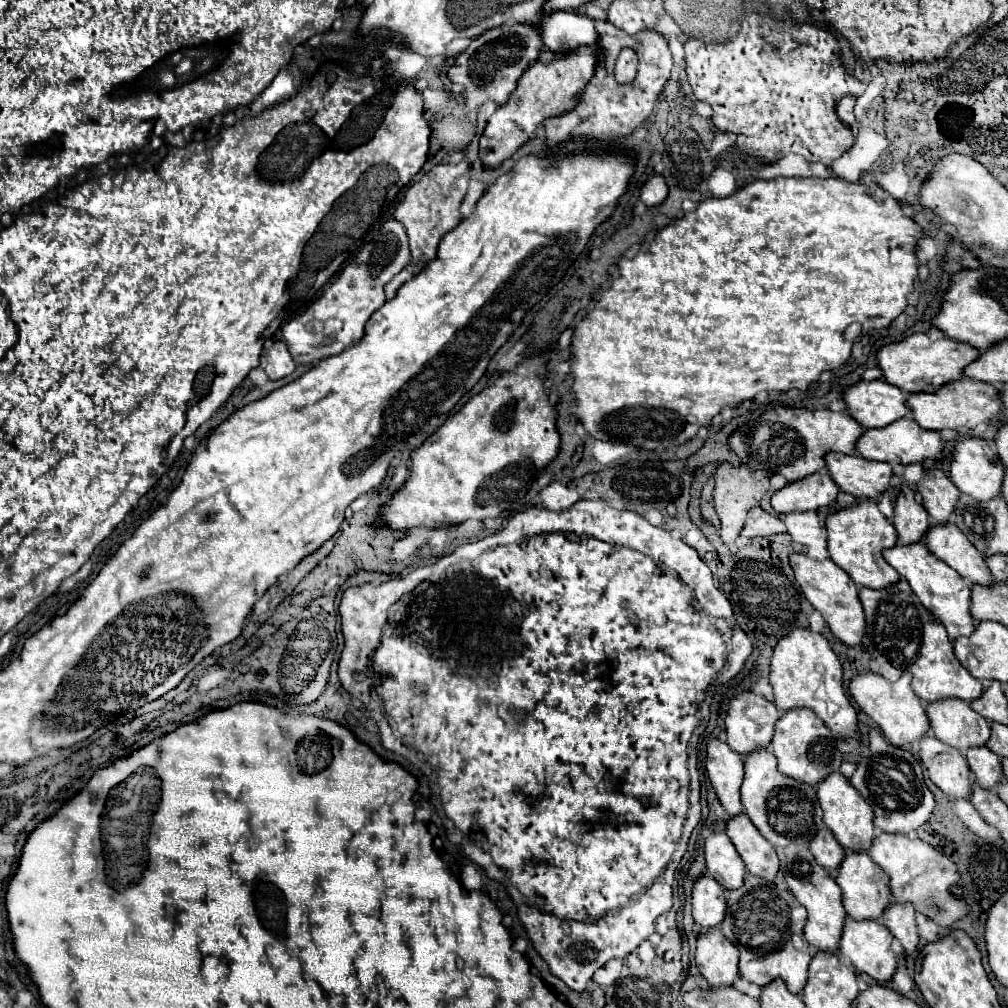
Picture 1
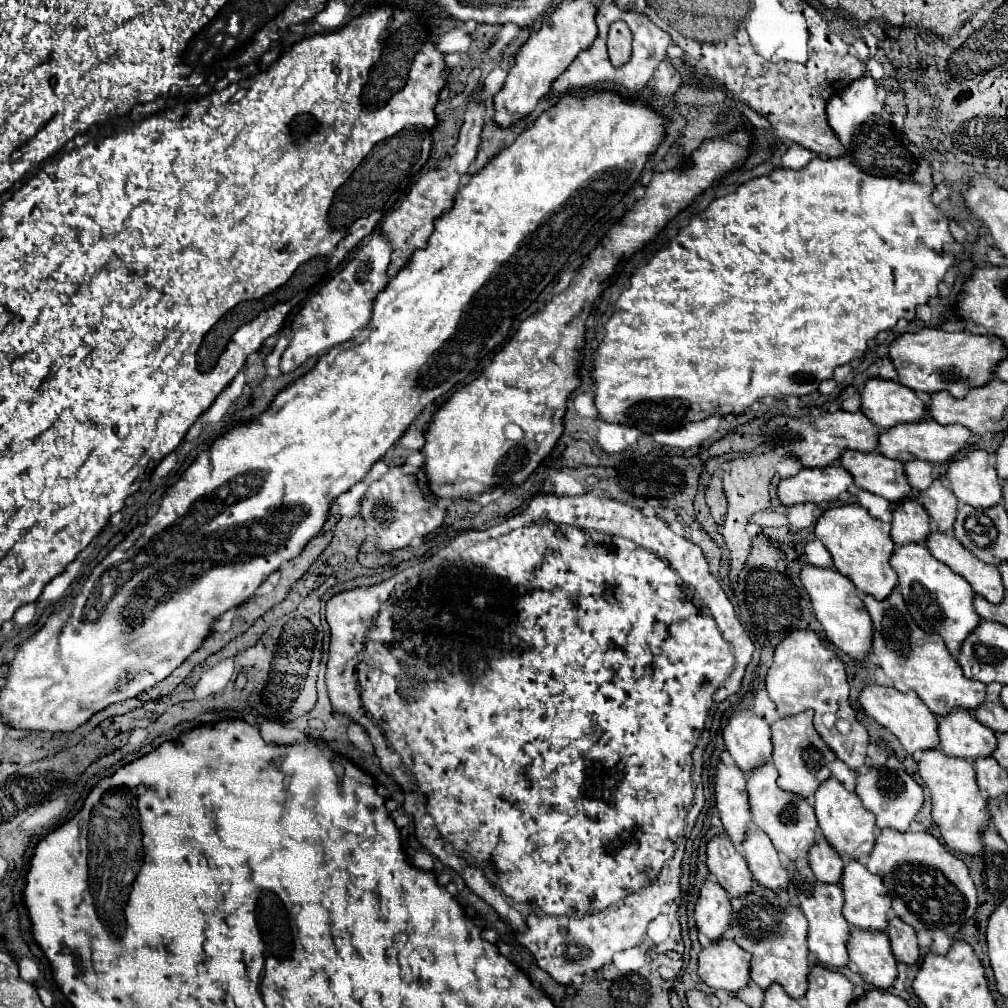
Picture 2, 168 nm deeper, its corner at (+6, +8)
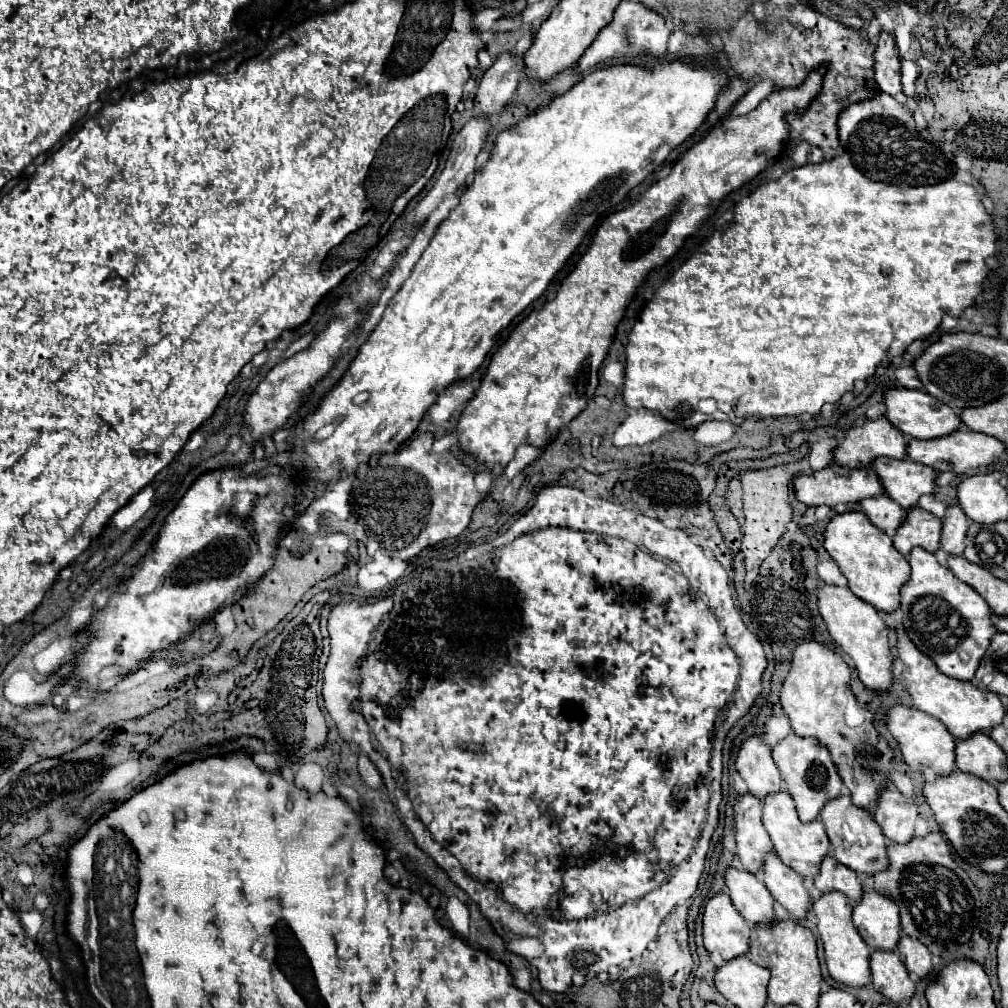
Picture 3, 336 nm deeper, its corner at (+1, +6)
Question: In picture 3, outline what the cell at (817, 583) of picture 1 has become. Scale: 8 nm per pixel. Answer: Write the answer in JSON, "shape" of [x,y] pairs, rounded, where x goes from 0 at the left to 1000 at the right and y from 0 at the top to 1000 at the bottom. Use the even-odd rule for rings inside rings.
{"shape":[[[815,580],[812,582],[812,604],[813,610],[829,636],[847,656],[851,664],[853,676],[861,684],[879,686],[885,680],[885,642],[883,642],[883,624],[871,610],[867,602],[863,602],[859,596],[851,594],[841,582],[827,582],[827,580]]]}

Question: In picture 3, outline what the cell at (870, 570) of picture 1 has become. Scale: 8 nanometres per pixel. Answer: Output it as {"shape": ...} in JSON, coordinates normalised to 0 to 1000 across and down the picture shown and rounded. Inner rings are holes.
{"shape":[[[839,507],[827,511],[817,525],[817,545],[831,559],[833,566],[841,574],[841,584],[849,592],[867,600],[877,608],[887,608],[893,600],[893,582],[903,572],[903,561],[895,549],[885,541],[885,535],[855,509]]]}

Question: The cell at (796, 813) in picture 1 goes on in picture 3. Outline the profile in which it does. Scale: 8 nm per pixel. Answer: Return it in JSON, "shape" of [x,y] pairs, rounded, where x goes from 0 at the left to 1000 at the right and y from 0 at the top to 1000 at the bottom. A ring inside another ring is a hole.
{"shape":[[[772,785],[772,789],[762,789],[758,793],[756,816],[758,816],[762,828],[764,828],[766,836],[768,836],[768,844],[772,846],[772,850],[782,860],[786,860],[794,868],[808,870],[812,866],[813,854],[823,844],[821,828],[817,824],[817,818],[812,813],[808,816],[796,816],[792,813],[792,807],[790,807],[790,801],[788,801],[788,793],[784,793],[782,785]]]}

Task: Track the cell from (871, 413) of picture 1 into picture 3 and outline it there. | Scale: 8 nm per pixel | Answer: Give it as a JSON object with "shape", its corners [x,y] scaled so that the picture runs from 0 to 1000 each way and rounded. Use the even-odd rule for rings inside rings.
{"shape":[[[893,384],[893,386],[881,386],[877,390],[877,402],[879,402],[877,414],[889,426],[893,426],[899,434],[927,436],[927,434],[940,432],[942,428],[948,428],[952,424],[952,416],[946,410],[946,406],[942,406],[938,400],[933,400],[925,392],[917,390],[915,386],[897,386],[897,384]]]}

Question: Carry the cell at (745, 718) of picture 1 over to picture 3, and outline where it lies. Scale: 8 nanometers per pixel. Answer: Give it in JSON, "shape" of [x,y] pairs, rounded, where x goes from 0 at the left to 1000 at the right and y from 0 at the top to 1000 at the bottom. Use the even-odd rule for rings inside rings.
{"shape":[[[752,731],[736,735],[730,751],[730,763],[740,775],[744,787],[752,793],[776,783],[776,771],[766,753],[766,741]]]}

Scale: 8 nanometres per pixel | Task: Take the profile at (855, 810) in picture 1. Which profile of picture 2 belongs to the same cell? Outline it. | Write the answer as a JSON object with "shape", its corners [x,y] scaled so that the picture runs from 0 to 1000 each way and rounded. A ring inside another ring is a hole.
{"shape":[[[828,771],[818,775],[818,779],[813,779],[807,791],[807,803],[818,832],[834,850],[856,852],[864,846],[868,838],[868,811],[856,801],[854,793],[848,787],[840,785]]]}

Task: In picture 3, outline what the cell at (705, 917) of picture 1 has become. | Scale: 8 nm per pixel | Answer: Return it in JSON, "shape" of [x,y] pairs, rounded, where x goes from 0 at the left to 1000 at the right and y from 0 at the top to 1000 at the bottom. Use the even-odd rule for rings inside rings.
{"shape":[[[710,886],[698,902],[698,939],[714,945],[716,951],[728,951],[742,943],[746,920],[728,904],[720,886]]]}

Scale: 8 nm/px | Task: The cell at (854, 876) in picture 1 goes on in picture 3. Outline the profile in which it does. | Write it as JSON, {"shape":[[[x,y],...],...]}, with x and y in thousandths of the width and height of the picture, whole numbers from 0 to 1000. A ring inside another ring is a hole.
{"shape":[[[857,880],[853,896],[845,904],[845,914],[855,932],[865,941],[885,943],[891,938],[893,932],[891,898],[883,890],[871,888],[869,882]]]}

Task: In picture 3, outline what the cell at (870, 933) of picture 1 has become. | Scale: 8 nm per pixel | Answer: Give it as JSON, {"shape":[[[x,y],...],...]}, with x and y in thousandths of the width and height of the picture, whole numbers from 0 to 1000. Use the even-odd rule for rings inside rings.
{"shape":[[[867,943],[863,949],[865,979],[873,983],[881,993],[893,995],[907,987],[907,975],[899,963],[899,957],[891,951],[889,943]]]}

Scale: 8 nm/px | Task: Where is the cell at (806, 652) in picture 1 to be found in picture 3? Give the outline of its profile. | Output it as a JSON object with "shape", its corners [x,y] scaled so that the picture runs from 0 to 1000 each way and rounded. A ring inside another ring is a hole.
{"shape":[[[812,636],[794,638],[788,644],[786,650],[788,652],[786,652],[784,668],[778,674],[776,684],[774,684],[774,699],[776,699],[778,707],[784,711],[788,727],[798,729],[798,731],[813,733],[813,737],[821,741],[837,779],[843,783],[845,795],[851,801],[857,801],[857,803],[865,805],[865,801],[869,797],[869,791],[871,791],[871,783],[873,781],[885,781],[885,777],[881,773],[883,753],[885,753],[885,743],[883,743],[881,735],[875,733],[873,727],[867,723],[863,705],[855,703],[853,697],[849,695],[849,691],[843,684],[843,664],[841,664],[839,656],[833,650],[829,650],[825,644],[821,644],[819,640],[815,640]]]}

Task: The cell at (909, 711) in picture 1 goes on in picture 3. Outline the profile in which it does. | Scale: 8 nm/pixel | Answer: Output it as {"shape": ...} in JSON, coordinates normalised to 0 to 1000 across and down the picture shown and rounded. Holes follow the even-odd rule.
{"shape":[[[885,699],[879,705],[879,721],[885,731],[891,735],[897,755],[907,765],[923,765],[925,769],[940,769],[946,763],[946,731],[931,713],[919,709],[913,703],[899,699]]]}

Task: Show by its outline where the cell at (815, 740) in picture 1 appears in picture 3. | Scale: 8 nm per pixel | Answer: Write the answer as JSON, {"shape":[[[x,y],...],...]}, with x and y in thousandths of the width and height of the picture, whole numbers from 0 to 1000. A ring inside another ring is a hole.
{"shape":[[[784,727],[776,735],[768,739],[768,755],[776,767],[776,773],[780,775],[780,783],[784,785],[786,793],[790,795],[790,803],[794,809],[794,814],[802,816],[808,814],[817,801],[819,795],[831,791],[835,787],[835,773],[831,769],[831,763],[827,761],[827,755],[821,747],[821,743],[812,737],[812,733],[806,731],[794,731],[790,727]]]}

